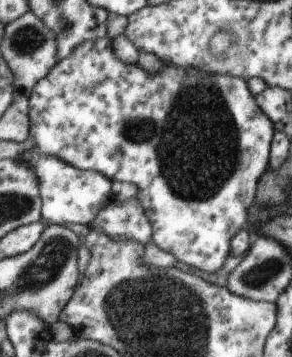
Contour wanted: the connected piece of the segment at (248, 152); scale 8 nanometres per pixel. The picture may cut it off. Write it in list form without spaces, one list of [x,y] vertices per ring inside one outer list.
[[[104,34],[104,38],[98,40],[86,40],[81,46],[72,50],[68,58],[60,61],[54,66],[53,72],[44,80],[34,86],[29,96],[30,102],[30,138],[36,144],[38,154],[44,156],[56,156],[64,162],[72,164],[79,170],[94,170],[104,174],[112,181],[120,181],[134,184],[138,188],[136,200],[144,208],[144,214],[152,226],[152,238],[162,250],[166,250],[174,256],[178,262],[184,263],[192,268],[214,273],[224,267],[229,256],[231,256],[230,242],[232,238],[242,229],[247,228],[248,210],[256,197],[257,185],[260,178],[265,174],[270,163],[270,152],[275,129],[266,114],[256,104],[255,97],[248,89],[248,82],[240,76],[228,74],[208,74],[200,68],[176,68],[176,66],[164,65],[162,72],[156,76],[150,76],[144,72],[138,64],[122,62],[112,48],[112,38]]]

